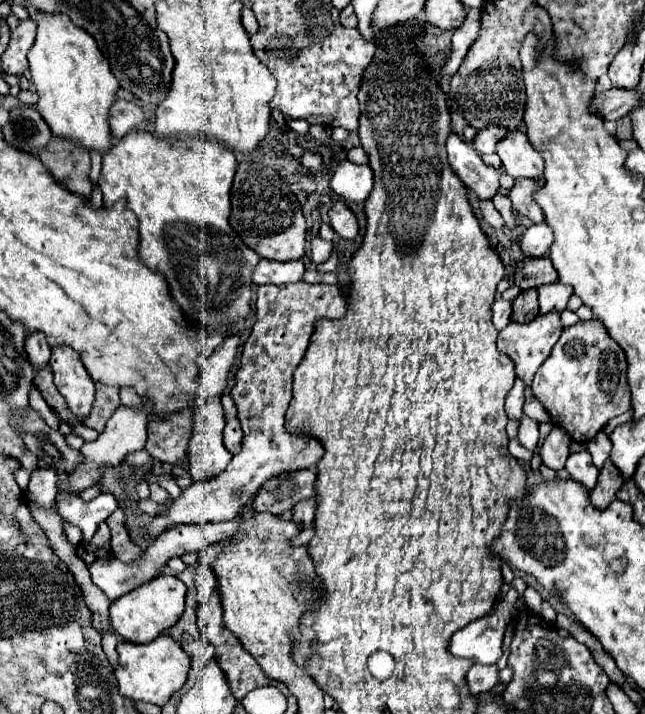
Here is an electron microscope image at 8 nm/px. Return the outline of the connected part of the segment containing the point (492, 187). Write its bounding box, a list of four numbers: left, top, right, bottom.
[446,134,500,198]

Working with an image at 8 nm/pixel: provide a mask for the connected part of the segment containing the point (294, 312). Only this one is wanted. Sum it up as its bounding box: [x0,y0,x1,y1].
[148,282,348,536]

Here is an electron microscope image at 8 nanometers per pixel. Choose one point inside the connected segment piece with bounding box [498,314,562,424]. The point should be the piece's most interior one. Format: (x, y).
(528, 345)

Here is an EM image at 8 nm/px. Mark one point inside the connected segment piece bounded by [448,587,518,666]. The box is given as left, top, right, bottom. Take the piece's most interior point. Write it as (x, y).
(481, 641)

